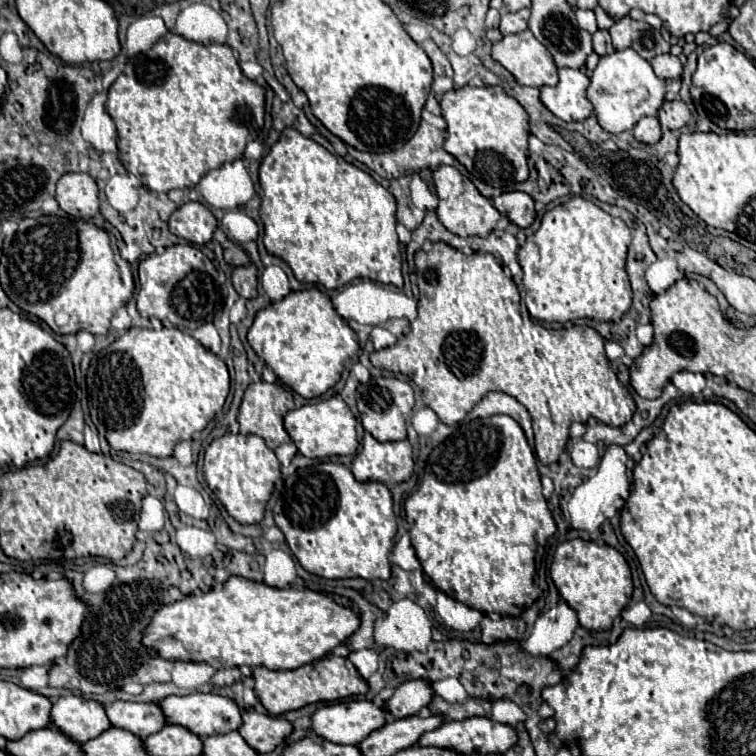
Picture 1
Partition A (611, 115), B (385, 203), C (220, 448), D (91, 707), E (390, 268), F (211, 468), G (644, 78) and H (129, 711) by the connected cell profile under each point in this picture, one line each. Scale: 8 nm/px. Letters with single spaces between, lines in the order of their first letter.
A G
B E
C F
D
H

